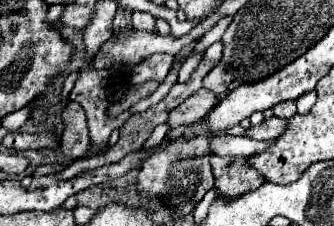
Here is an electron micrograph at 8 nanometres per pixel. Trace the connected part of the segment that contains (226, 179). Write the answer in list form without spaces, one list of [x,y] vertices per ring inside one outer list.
[[[212,155],[210,157],[210,165],[212,165],[214,179],[216,179],[218,195],[238,197],[238,195],[242,195],[242,193],[246,193],[250,189],[256,189],[258,185],[264,183],[264,177],[246,163],[246,157],[216,157],[216,155]]]

